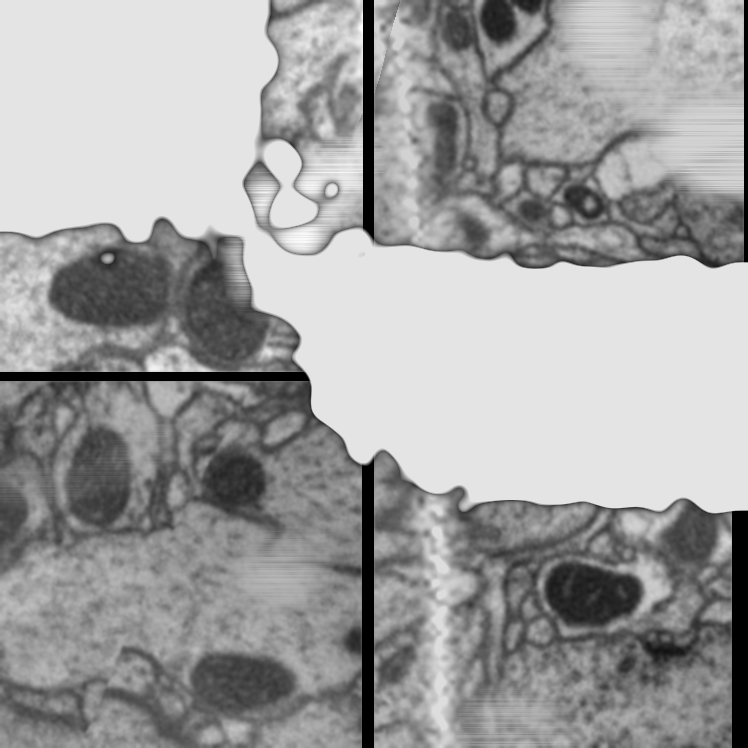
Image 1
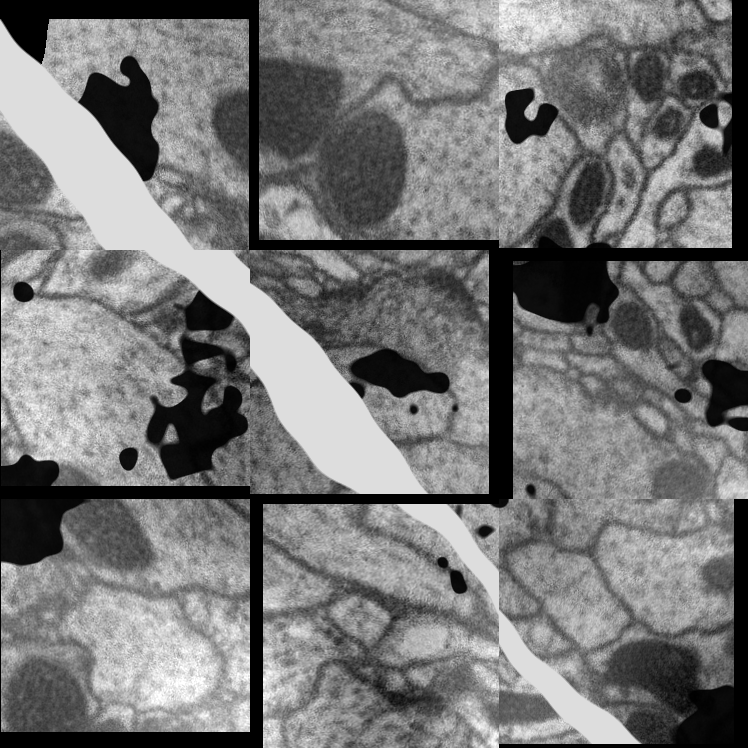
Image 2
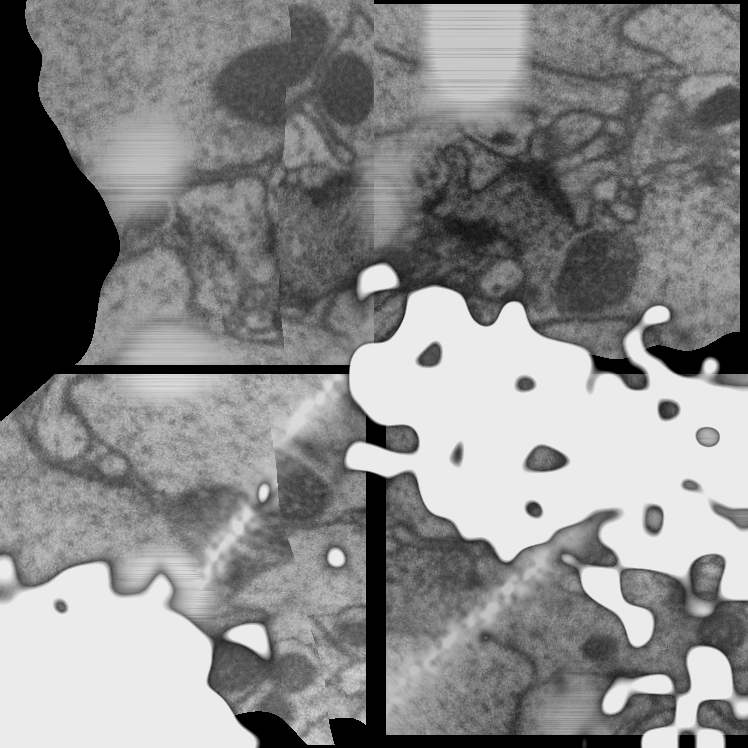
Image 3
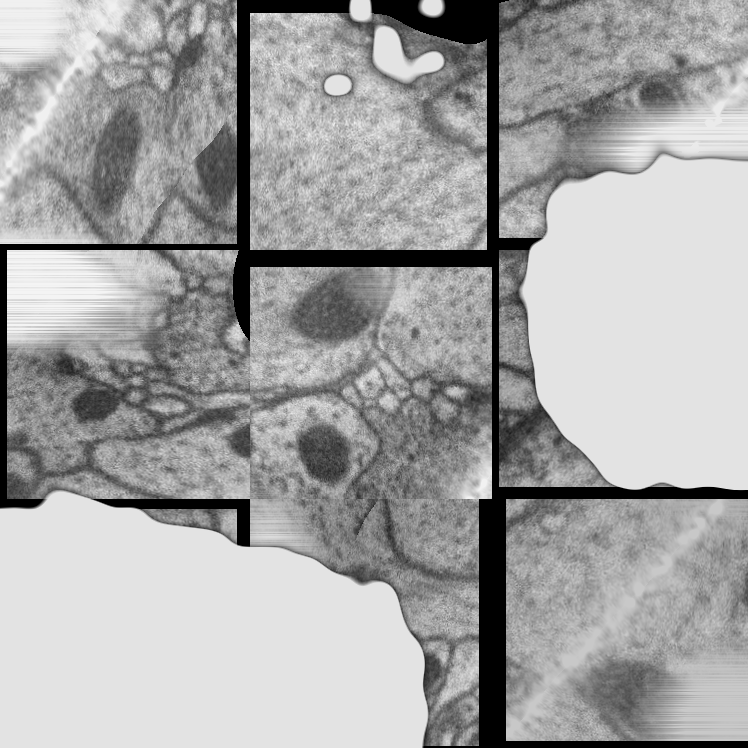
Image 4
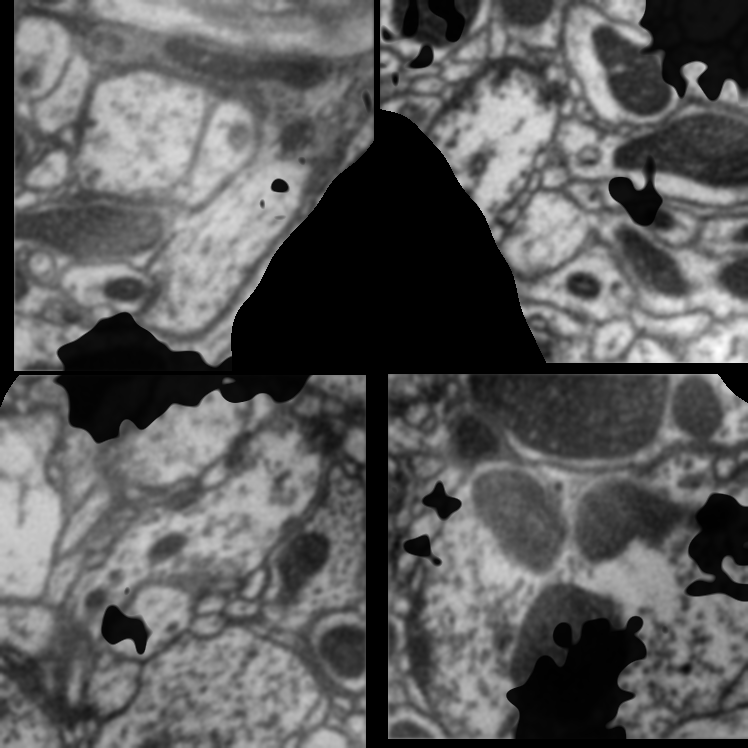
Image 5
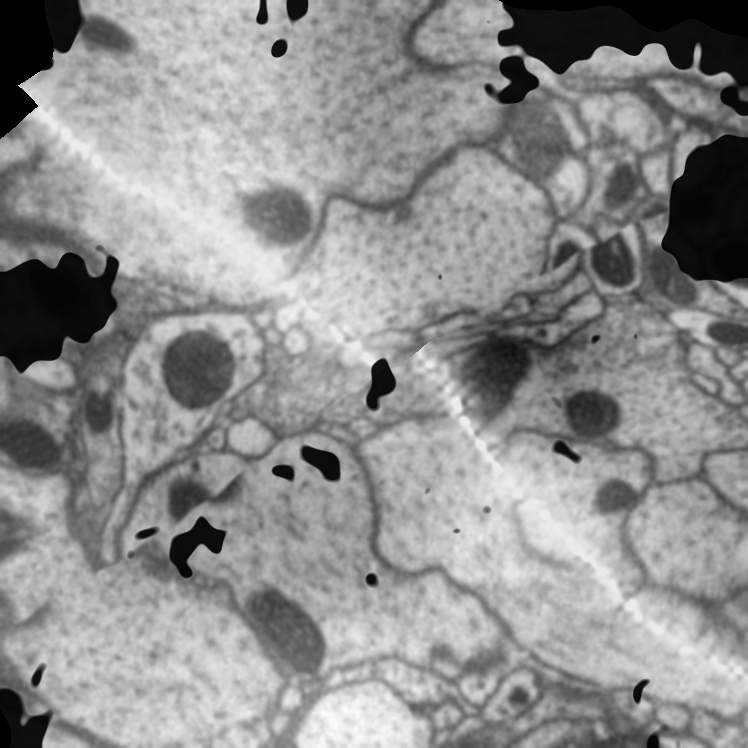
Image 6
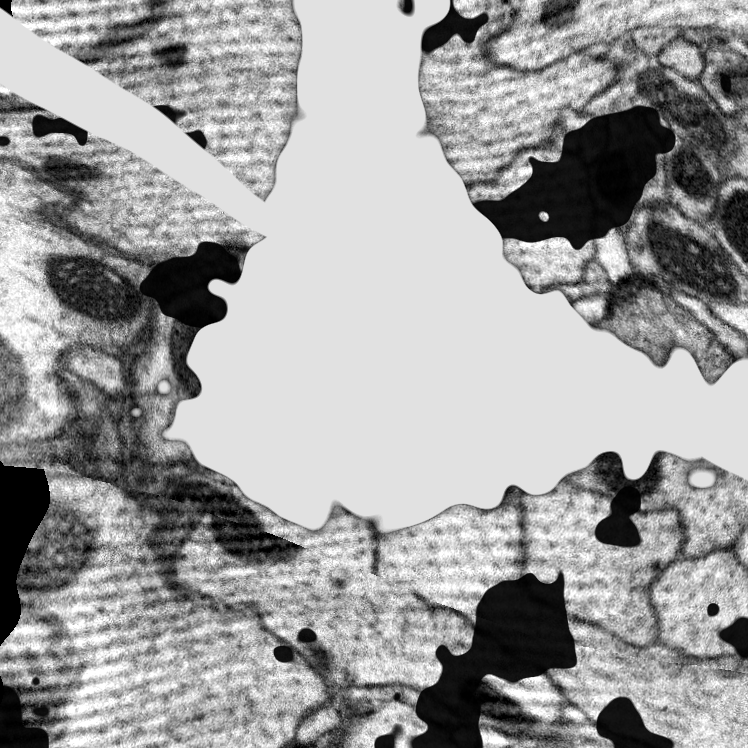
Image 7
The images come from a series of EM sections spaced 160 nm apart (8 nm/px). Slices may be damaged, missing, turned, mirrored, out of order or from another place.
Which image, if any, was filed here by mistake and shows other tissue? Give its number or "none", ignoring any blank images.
5

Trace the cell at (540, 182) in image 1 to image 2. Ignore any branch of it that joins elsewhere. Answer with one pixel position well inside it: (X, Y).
(695, 279)

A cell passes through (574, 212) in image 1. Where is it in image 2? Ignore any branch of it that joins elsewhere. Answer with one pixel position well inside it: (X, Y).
(694, 326)

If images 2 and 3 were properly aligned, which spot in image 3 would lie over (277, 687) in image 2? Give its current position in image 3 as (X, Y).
(411, 177)

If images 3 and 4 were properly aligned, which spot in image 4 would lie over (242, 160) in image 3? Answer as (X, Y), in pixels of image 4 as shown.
(303, 375)

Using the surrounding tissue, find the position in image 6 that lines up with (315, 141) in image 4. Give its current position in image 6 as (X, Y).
(248, 55)

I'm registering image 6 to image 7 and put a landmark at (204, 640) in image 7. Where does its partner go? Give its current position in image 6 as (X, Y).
(197, 617)

